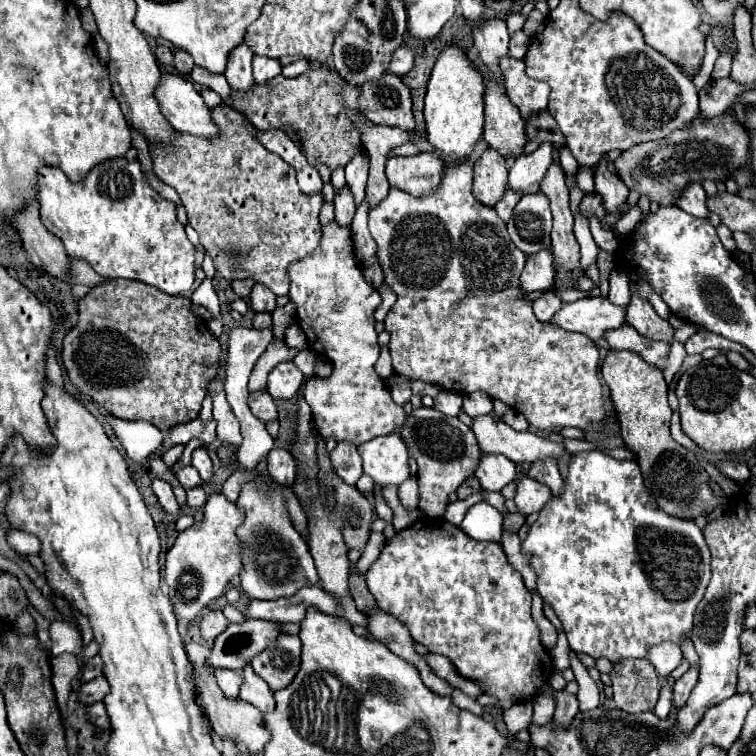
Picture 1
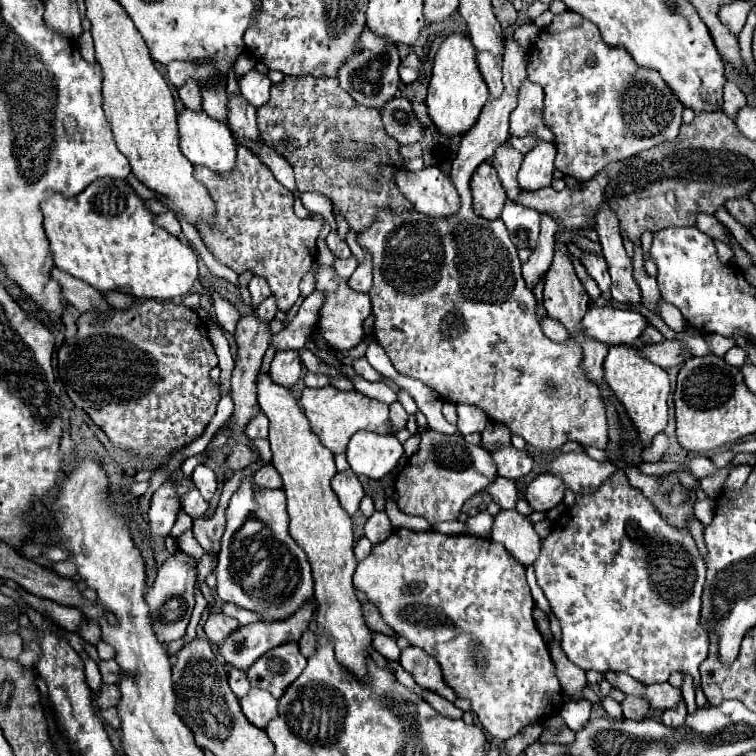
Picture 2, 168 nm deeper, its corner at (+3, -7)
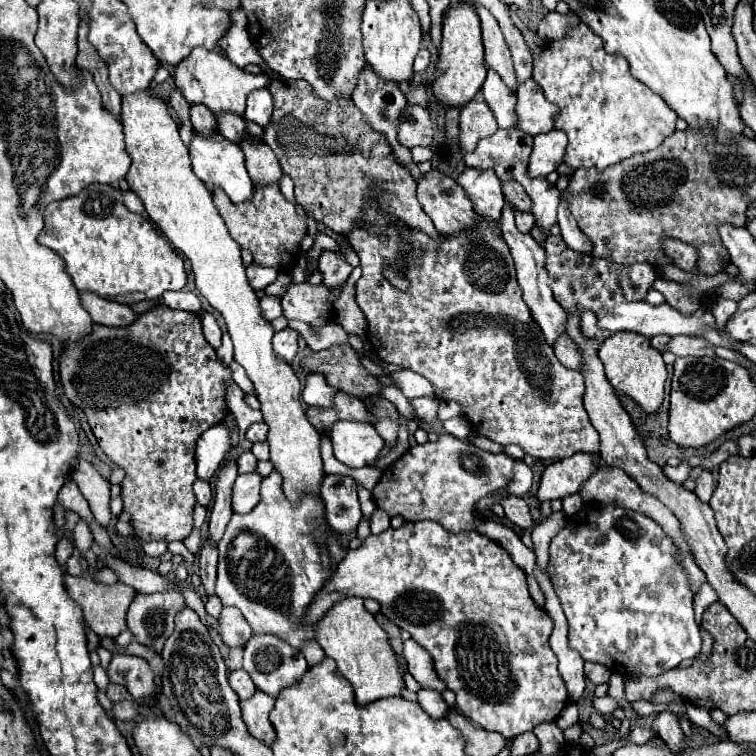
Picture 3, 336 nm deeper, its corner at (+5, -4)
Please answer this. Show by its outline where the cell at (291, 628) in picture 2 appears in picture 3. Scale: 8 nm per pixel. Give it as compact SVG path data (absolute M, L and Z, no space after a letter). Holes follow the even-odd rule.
M435 521L405 523L399 529L369 535L359 549L347 551L335 573L313 597L305 613L305 623L317 623L327 609L347 595L379 601L383 615L399 629L409 631L411 637L431 653L437 675L457 695L459 713L485 731L501 733L505 739L511 739L533 731L539 723L557 719L567 705L567 689L557 671L557 657L549 647L553 621L531 599L523 569L489 537L475 531L449 533Z

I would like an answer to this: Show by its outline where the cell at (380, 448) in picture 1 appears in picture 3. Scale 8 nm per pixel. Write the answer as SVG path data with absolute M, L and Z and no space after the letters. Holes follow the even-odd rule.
M337 421L331 429L331 443L335 457L347 467L373 465L385 445L371 423L359 421Z

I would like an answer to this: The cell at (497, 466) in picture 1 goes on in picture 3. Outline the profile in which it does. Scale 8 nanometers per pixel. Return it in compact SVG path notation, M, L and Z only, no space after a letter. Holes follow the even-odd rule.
M507 493L507 497L501 501L501 505L505 509L505 517L511 519L513 523L517 523L519 527L529 529L533 525L533 519L529 515L529 507L527 507L527 503L521 497Z

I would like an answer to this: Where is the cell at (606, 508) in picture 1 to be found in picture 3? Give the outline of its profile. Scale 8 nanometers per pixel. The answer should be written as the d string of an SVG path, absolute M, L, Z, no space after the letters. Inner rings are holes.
M593 503L593 505L585 505L577 515L567 517L565 527L553 537L551 545L549 545L549 565L553 567L549 579L551 585L561 601L561 607L567 615L567 623L569 623L569 647L579 651L579 655L585 661L595 661L605 665L607 669L611 669L613 673L619 673L623 677L631 677L631 675L645 675L645 677L659 677L669 669L675 669L683 659L693 659L701 653L701 627L695 621L695 613L693 613L693 591L689 585L689 575L681 565L681 555L677 545L673 543L673 539L663 531L663 527L653 521L651 517L647 517L645 513L639 511L631 511L625 509L621 505L601 505L601 503Z

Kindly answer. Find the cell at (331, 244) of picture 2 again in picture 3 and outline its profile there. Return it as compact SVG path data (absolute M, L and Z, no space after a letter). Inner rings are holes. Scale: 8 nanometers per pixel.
M323 249L319 255L319 271L323 273L323 283L329 289L333 289L333 287L339 287L349 277L353 267L345 261L341 253Z

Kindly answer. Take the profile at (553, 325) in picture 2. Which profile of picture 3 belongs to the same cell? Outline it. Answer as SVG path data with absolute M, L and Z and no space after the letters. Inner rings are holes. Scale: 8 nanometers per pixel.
M563 333L557 337L555 345L553 345L553 351L555 351L555 357L569 369L579 369L581 367L581 355L577 351L577 345L573 343L573 339Z

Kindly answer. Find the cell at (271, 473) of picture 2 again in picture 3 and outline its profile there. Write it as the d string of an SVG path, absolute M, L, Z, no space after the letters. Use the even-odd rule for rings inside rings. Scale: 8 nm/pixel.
M253 471L239 475L233 485L233 511L235 513L249 513L251 507L259 503L259 487L263 477Z

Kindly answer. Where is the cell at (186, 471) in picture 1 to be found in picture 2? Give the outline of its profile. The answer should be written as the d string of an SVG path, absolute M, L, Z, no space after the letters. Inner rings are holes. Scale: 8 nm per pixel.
M193 488L185 498L183 498L183 512L189 514L191 518L199 518L205 514L207 510L207 502L203 500L203 496L197 492L197 488Z

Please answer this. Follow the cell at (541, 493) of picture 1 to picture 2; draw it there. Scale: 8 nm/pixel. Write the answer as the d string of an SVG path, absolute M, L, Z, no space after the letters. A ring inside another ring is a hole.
M545 472L529 484L525 498L533 510L551 510L561 504L565 490L567 486L557 474Z

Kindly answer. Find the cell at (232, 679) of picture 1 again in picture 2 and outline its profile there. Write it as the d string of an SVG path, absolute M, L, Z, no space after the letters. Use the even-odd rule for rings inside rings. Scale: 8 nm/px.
M231 668L231 670L229 670L229 686L231 686L231 690L235 692L237 698L243 698L243 696L249 692L249 680L247 680L247 674L245 674L243 670Z

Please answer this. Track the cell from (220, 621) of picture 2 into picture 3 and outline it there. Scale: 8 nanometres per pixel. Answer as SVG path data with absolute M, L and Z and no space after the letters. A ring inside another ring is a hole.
M223 607L217 621L219 621L219 635L223 643L229 647L245 645L253 635L251 627L245 623L245 617L235 607Z

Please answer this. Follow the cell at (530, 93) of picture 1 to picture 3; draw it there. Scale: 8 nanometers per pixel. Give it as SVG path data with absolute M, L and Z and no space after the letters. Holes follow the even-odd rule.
M527 79L517 89L517 129L527 135L539 135L553 129L553 117L559 109L553 107L545 95L543 89L533 81Z

